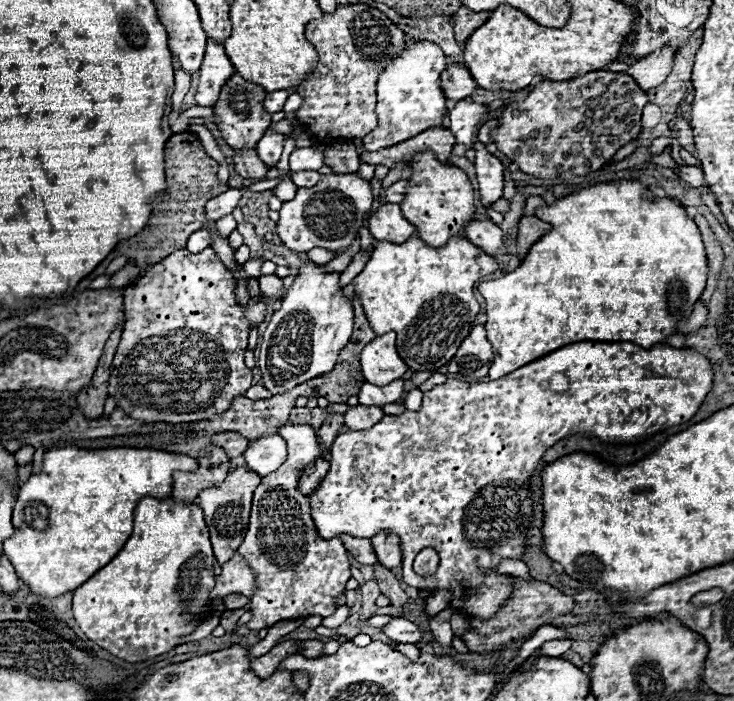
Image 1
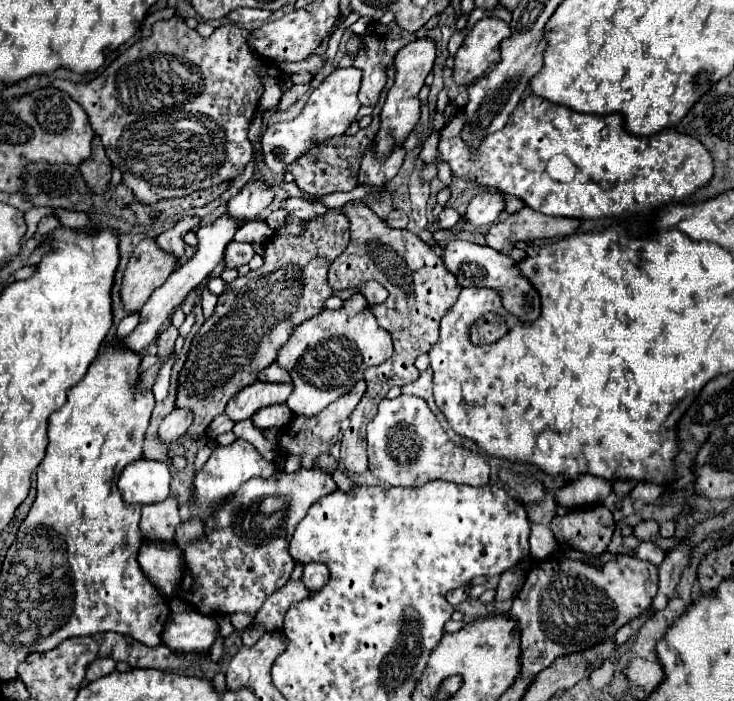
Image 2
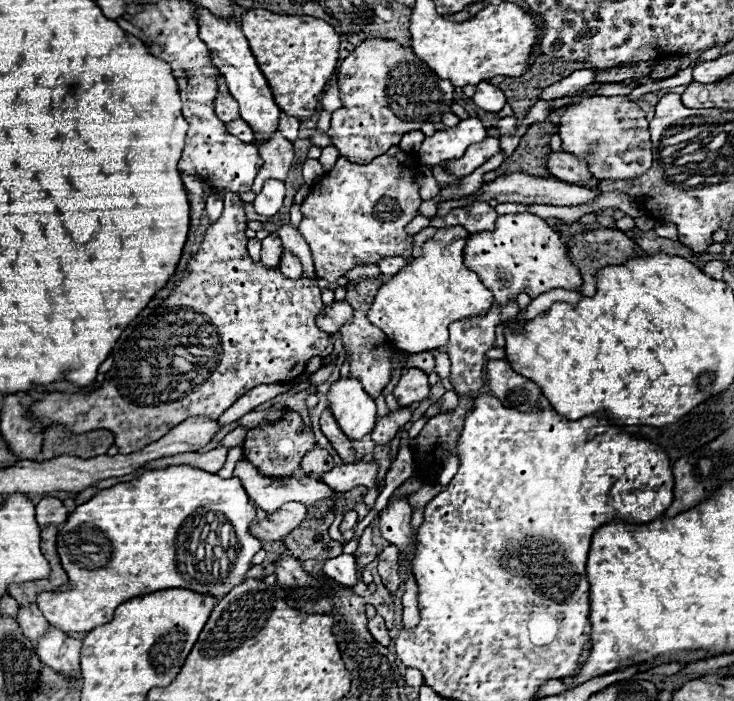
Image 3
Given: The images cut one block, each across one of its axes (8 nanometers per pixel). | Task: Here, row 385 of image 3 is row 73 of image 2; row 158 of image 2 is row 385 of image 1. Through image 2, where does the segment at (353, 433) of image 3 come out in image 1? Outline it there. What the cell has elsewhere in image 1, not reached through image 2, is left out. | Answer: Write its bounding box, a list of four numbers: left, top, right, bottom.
[258,262,354,394]

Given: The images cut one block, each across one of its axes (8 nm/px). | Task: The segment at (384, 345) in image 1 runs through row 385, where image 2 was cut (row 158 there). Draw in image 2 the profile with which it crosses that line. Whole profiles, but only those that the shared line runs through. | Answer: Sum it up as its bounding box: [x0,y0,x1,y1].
[374,38,436,160]

